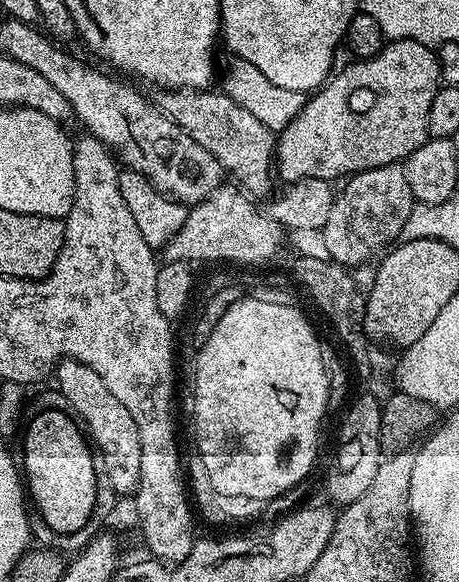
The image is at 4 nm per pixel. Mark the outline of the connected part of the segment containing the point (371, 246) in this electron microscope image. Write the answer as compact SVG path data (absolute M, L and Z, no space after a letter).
M401 164L360 170L345 184L334 197L326 226L321 231L332 261L341 266L361 266L376 250L384 251L390 243L402 237L415 199L407 184L405 167Z

